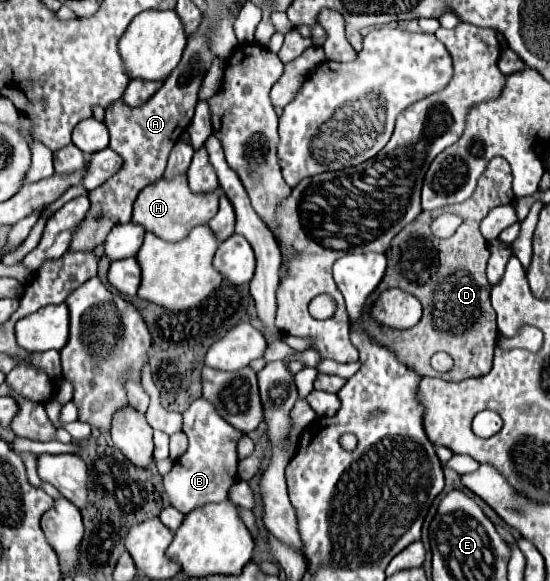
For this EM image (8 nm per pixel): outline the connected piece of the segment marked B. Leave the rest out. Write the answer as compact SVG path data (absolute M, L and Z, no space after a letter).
M203 397L193 401L191 407L182 415L182 430L189 437L189 447L175 461L173 469L163 475L163 487L169 497L169 503L177 511L187 515L199 505L227 499L229 489L237 481L237 467L239 467L237 443L241 439L241 431L233 429L233 425L229 425L217 413L217 409L213 409L213 403L205 401Z

